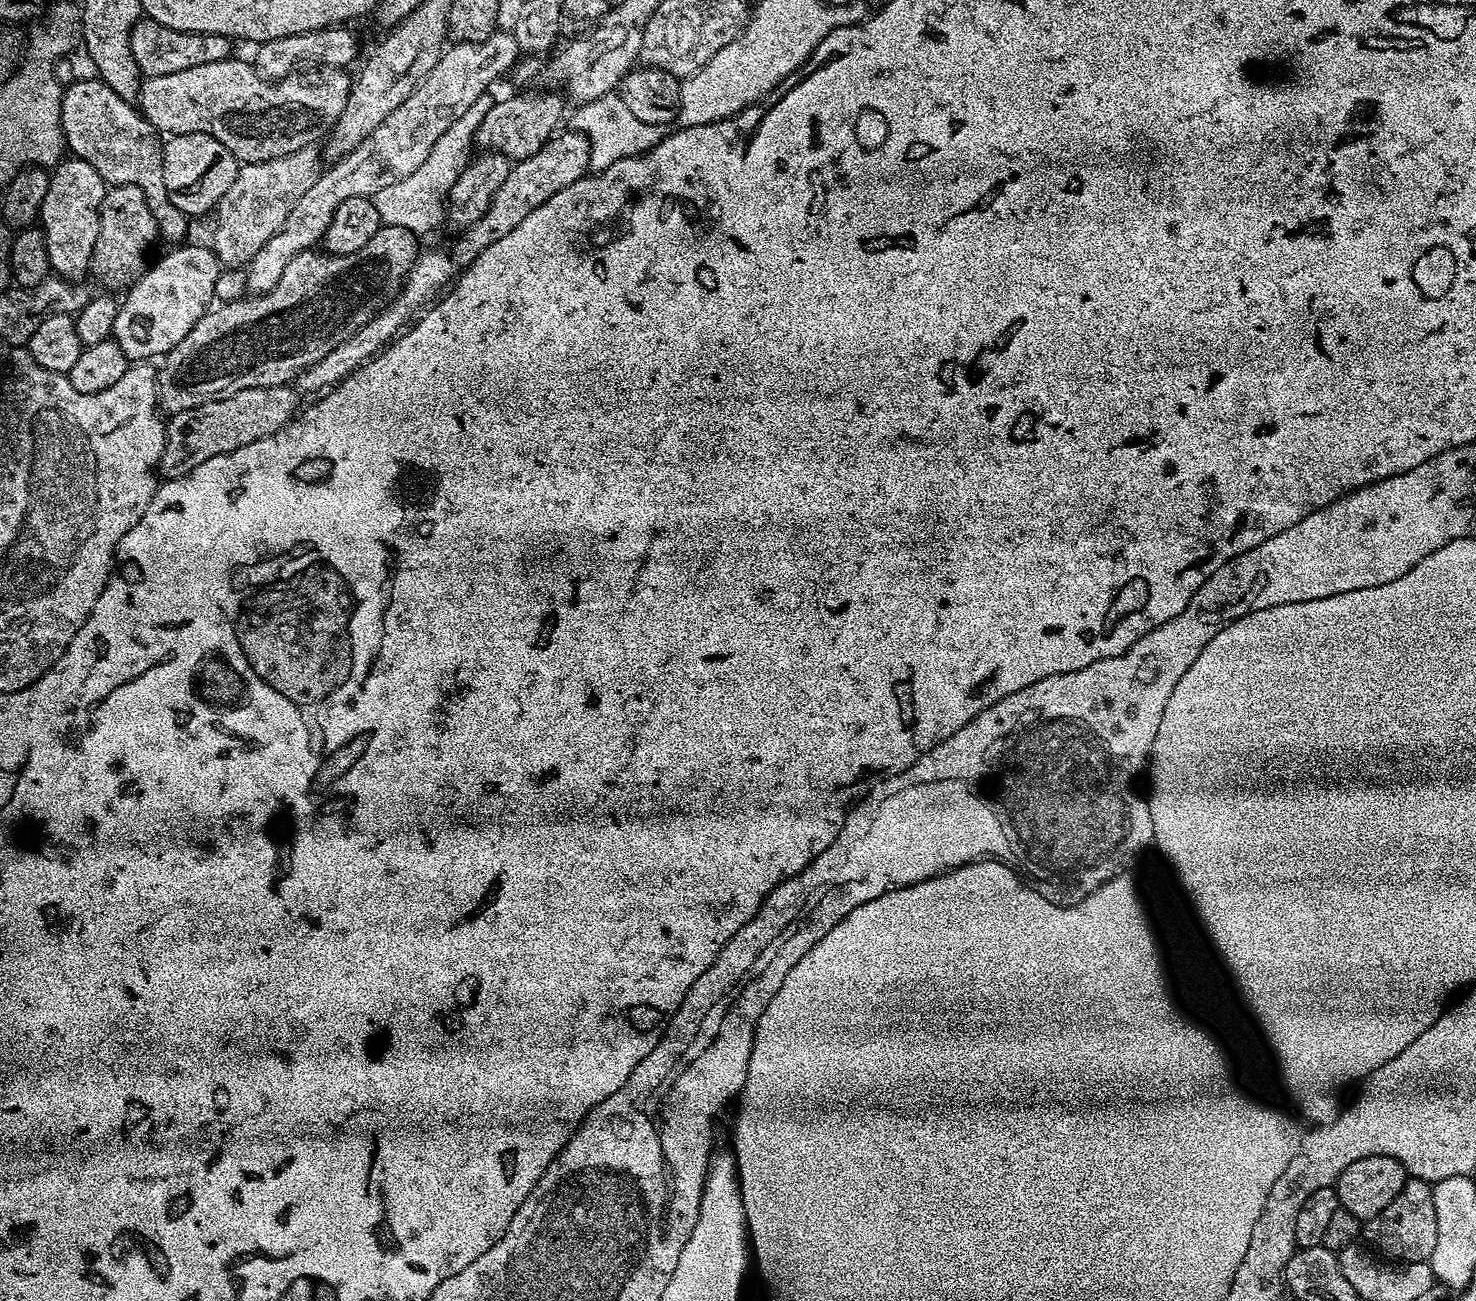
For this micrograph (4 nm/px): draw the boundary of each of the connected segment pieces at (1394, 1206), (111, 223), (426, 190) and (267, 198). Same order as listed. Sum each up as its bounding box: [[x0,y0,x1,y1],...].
[[1363,1178,1438,1265],[90,184,157,289],[374,94,494,234],[210,147,322,266]]

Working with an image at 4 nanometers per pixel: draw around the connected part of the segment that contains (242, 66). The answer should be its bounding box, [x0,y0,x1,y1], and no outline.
[138,58,257,142]

